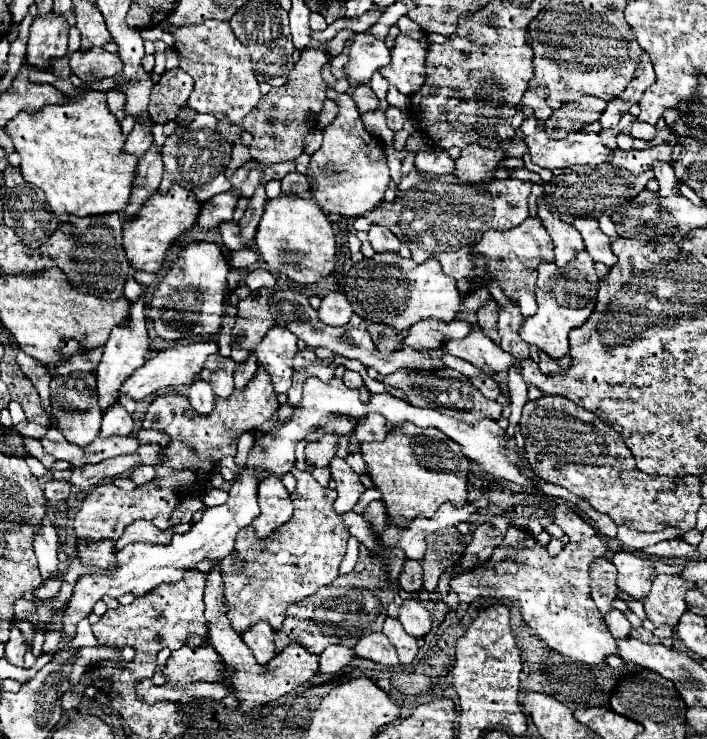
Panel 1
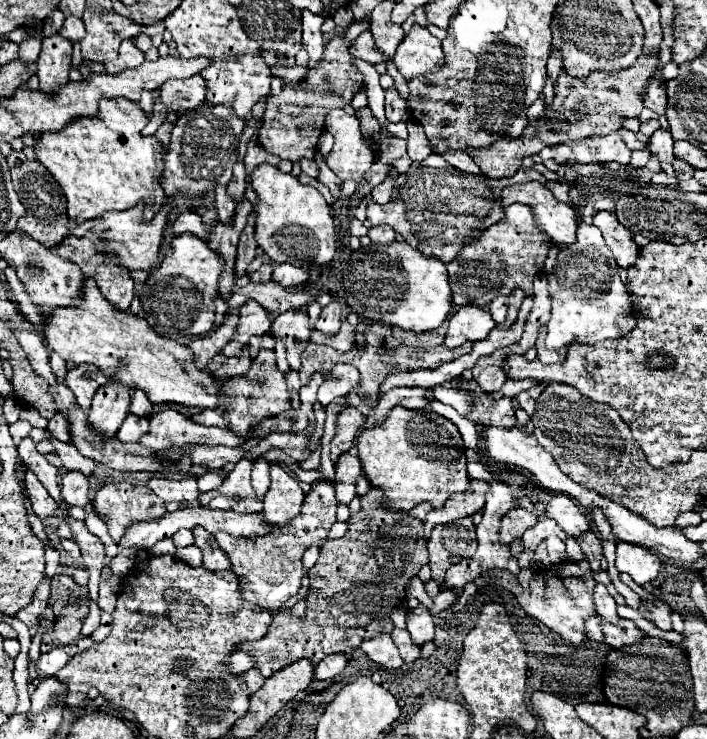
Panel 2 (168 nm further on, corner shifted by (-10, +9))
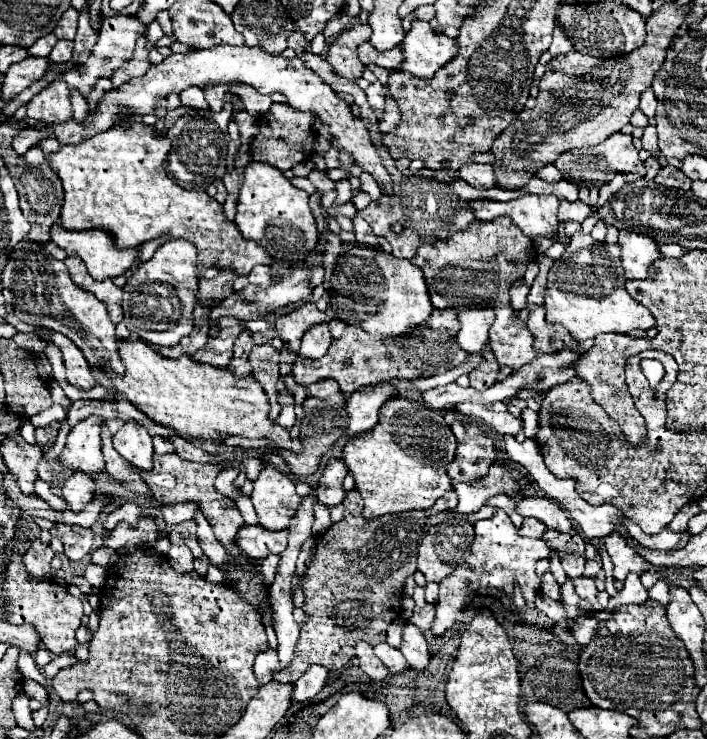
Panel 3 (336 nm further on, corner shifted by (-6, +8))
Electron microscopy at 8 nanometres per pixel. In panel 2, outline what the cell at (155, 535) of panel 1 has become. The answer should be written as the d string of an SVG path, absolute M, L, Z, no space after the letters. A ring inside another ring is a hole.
M180 529L180 531L176 531L176 533L172 535L172 543L174 543L176 547L188 547L188 545L194 543L194 535L192 535L190 529Z

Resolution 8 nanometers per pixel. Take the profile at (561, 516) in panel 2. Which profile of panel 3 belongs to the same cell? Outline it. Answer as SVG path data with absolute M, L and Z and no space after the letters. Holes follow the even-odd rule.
M522 498L516 504L516 512L524 518L536 518L544 522L548 528L554 528L558 532L570 532L572 528L572 522L566 516L566 512L546 498Z

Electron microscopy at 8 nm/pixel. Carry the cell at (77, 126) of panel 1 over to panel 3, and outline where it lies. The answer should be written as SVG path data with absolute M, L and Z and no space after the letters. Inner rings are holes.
M134 124L130 128L110 128L102 134L92 136L80 144L62 146L60 152L52 154L52 170L60 176L64 186L64 206L60 214L60 224L66 230L104 230L120 242L120 248L136 248L148 240L160 236L184 238L198 248L198 278L202 278L206 268L216 266L218 270L234 270L236 274L250 274L256 264L270 264L268 252L254 242L248 242L238 232L236 224L226 220L222 204L206 196L206 192L184 190L164 172L164 162L170 152L170 140L160 136L152 126Z

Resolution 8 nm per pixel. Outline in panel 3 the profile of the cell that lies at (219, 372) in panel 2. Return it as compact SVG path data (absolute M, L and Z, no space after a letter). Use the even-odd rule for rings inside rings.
M242 330L240 336L238 336L238 340L234 342L234 358L236 360L242 360L242 362L248 360L248 354L250 354L250 350L254 346L254 342L252 342L250 336L252 336L250 330Z

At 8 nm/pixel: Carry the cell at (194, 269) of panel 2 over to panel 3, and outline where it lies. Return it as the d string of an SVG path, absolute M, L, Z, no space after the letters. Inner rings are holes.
M168 240L164 242L154 256L148 262L142 262L134 274L124 284L124 324L126 328L136 334L140 340L154 344L154 346L174 346L180 338L188 336L194 328L192 324L192 310L196 306L196 290L198 290L198 278L196 278L196 248L188 240Z

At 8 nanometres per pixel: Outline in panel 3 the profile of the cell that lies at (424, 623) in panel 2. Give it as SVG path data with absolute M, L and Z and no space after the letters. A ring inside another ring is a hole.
M412 624L404 626L404 636L402 636L400 652L404 654L410 670L424 672L428 668L428 662L430 662L428 644L426 644L424 634L416 626L412 626Z

